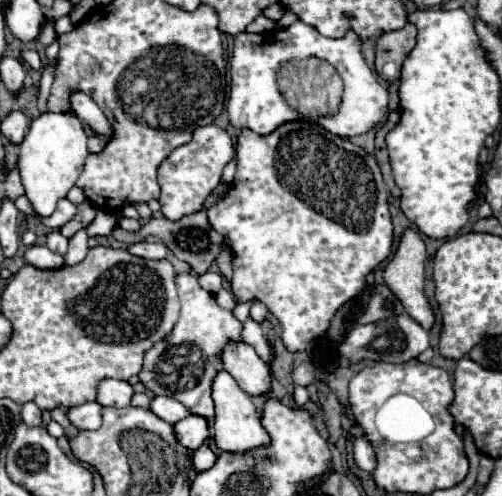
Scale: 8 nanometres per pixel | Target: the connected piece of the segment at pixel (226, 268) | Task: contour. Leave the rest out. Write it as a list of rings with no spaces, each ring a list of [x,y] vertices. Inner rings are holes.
[[[224,248],[222,252],[220,252],[220,256],[218,256],[218,268],[220,268],[220,272],[226,276],[226,280],[230,280],[232,278],[232,252],[228,250],[228,248]]]

